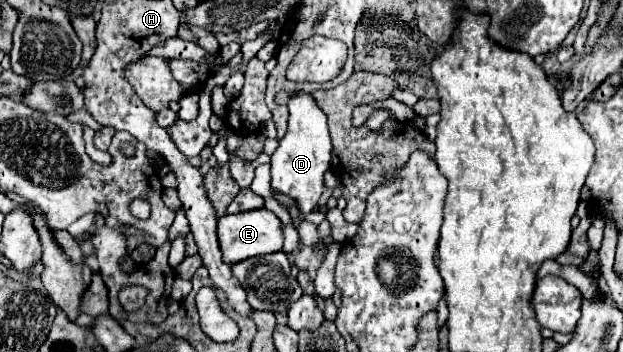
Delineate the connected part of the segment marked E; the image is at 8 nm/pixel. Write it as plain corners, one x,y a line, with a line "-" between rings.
266,207
236,213
236,215
224,215
218,219
218,239
220,239
224,263
230,263
230,265
238,263
240,259
276,253
276,251
282,251
282,243
284,243
282,221

